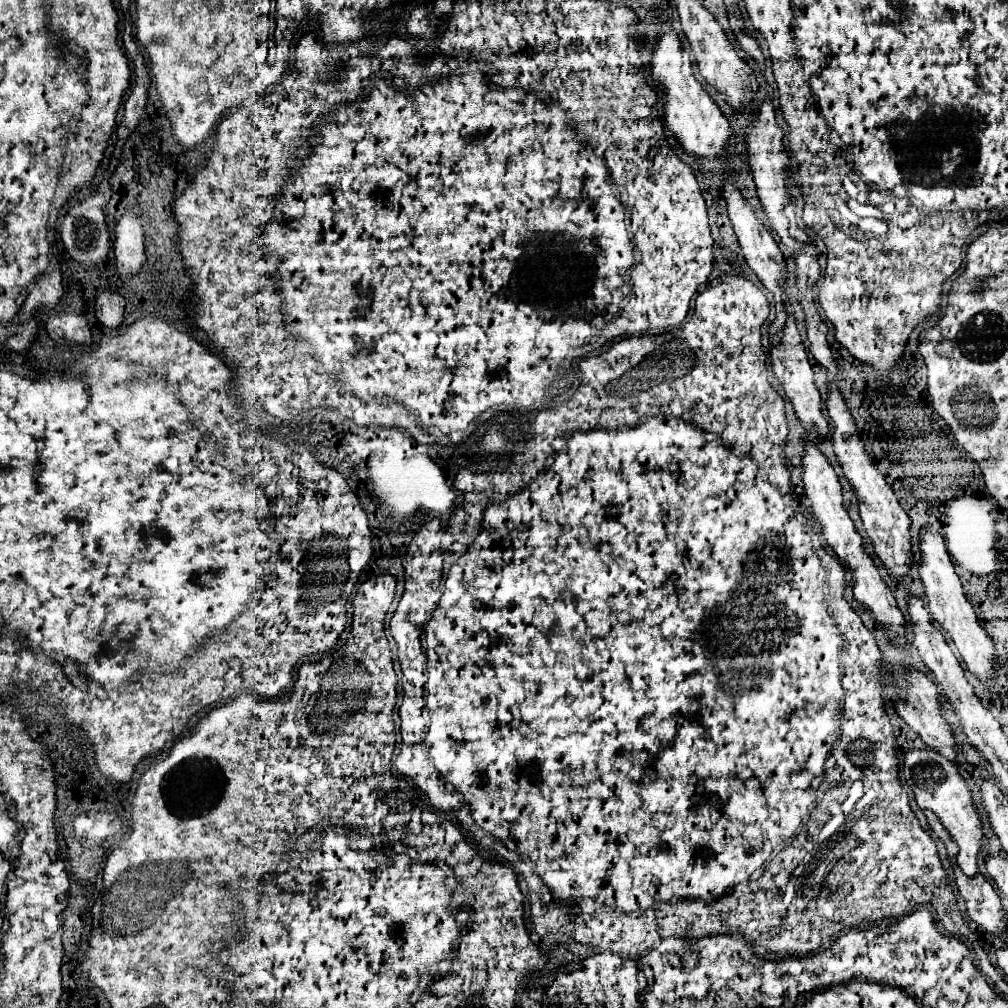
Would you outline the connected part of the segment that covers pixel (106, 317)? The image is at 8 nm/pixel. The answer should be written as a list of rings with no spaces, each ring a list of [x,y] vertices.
[[[98,290],[96,294],[96,318],[102,326],[116,330],[124,322],[124,308],[126,302],[118,292]]]

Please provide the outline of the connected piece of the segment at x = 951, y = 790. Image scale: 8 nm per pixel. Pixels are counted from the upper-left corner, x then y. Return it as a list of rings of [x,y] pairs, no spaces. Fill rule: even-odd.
[[[910,750],[904,754],[904,776],[906,784],[912,788],[914,798],[918,808],[922,810],[932,810],[940,822],[946,826],[946,830],[952,834],[952,838],[960,846],[958,854],[958,866],[966,876],[976,876],[978,874],[978,858],[986,856],[986,846],[984,846],[984,832],[982,832],[982,822],[980,814],[974,806],[972,792],[958,772],[958,766],[944,756],[940,756],[936,750]]]

